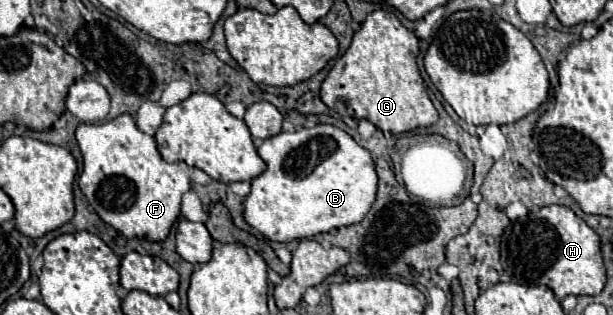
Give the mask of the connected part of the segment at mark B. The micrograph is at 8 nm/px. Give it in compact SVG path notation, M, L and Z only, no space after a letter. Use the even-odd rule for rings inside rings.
M335 125L299 127L293 133L283 131L265 139L257 153L265 161L267 169L251 181L251 191L243 201L243 217L253 229L271 241L287 243L293 239L315 237L341 225L359 223L375 201L377 173L369 151Z

